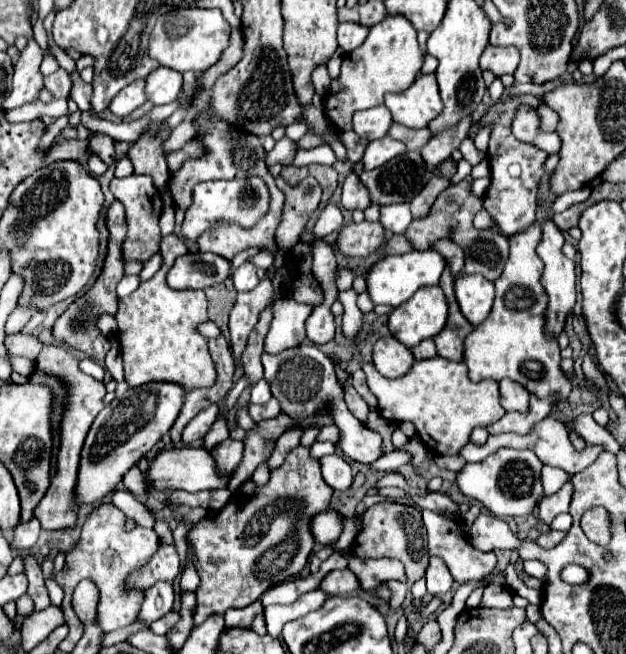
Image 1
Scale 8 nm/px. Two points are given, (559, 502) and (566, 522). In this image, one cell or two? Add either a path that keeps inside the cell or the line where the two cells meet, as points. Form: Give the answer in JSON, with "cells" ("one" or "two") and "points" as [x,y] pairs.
{"cells":"two","points":[[549,525],[552,524],[552,521],[558,515],[562,513],[569,513]]}

